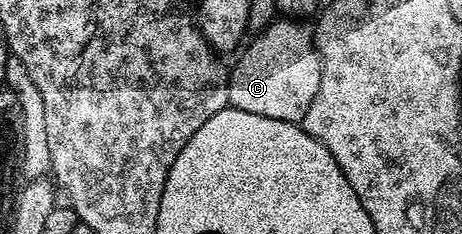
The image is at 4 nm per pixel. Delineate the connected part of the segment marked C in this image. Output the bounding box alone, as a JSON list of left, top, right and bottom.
[229,19,322,123]

